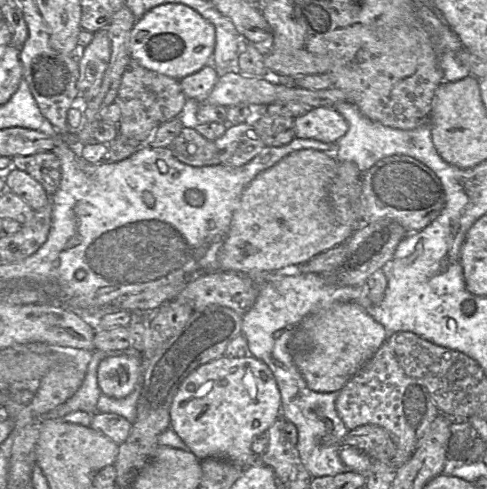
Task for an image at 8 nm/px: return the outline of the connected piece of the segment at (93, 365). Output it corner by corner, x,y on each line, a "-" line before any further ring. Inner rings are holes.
92,356
91,361
88,364
83,384
76,394
64,404
39,418
62,418
75,411
83,411
91,414
98,413
96,412
96,405
102,393
98,386
97,369
101,361
101,358

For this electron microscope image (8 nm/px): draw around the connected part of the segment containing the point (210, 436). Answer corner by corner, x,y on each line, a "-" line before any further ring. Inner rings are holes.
250,354
241,358
223,355
197,367
181,383
170,408
170,427
199,460
218,458
245,469
257,462
251,450
253,439
268,430
280,415
280,408
281,396
276,380
263,361

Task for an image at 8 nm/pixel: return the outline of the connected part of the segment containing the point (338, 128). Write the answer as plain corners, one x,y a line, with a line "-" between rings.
330,107
313,108
295,118
295,138
336,143
347,130
348,123
345,118

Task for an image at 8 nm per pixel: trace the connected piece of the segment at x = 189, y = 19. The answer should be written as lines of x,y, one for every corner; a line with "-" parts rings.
163,3
146,12
134,25
129,40
130,57
141,66
181,80
211,63
215,27
193,8

